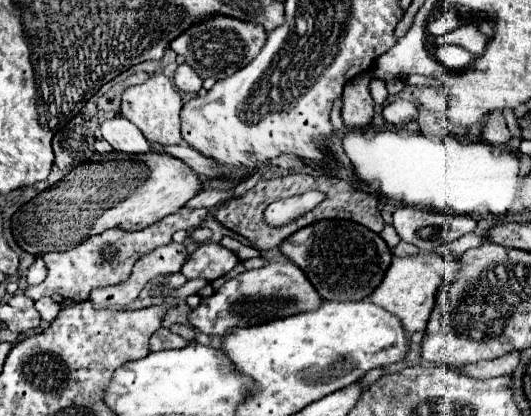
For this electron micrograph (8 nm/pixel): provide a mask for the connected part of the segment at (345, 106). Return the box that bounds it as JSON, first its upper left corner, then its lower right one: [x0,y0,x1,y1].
[342,76,374,129]

